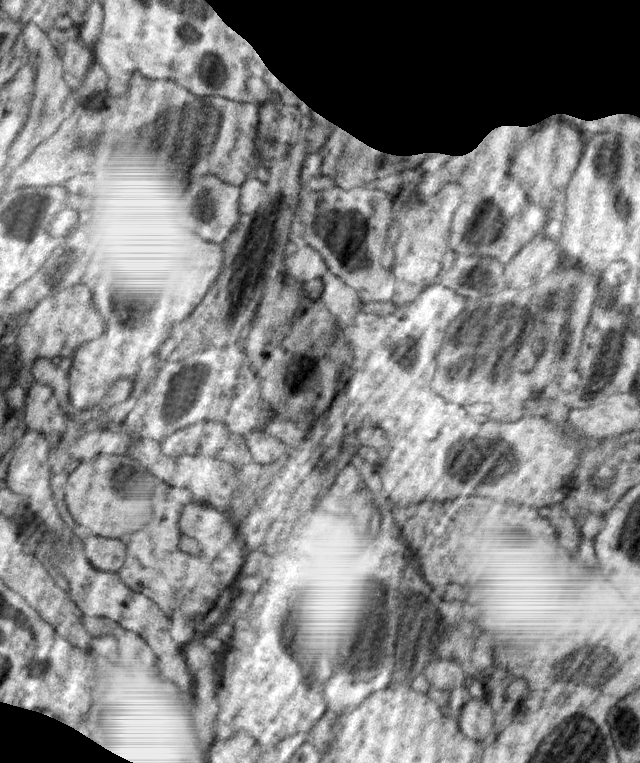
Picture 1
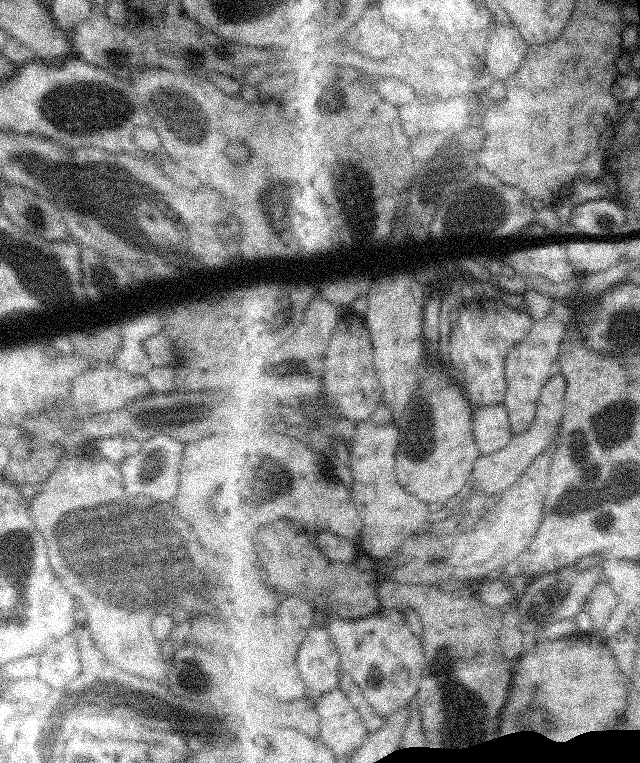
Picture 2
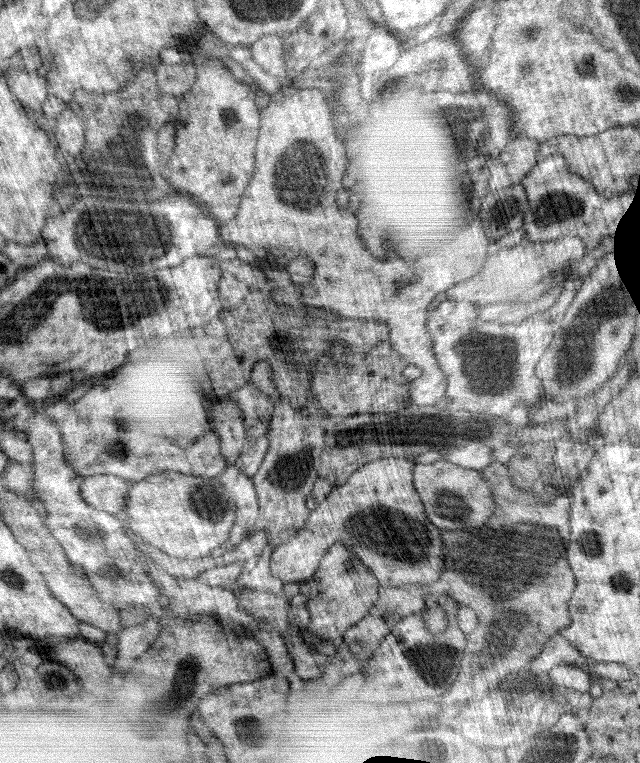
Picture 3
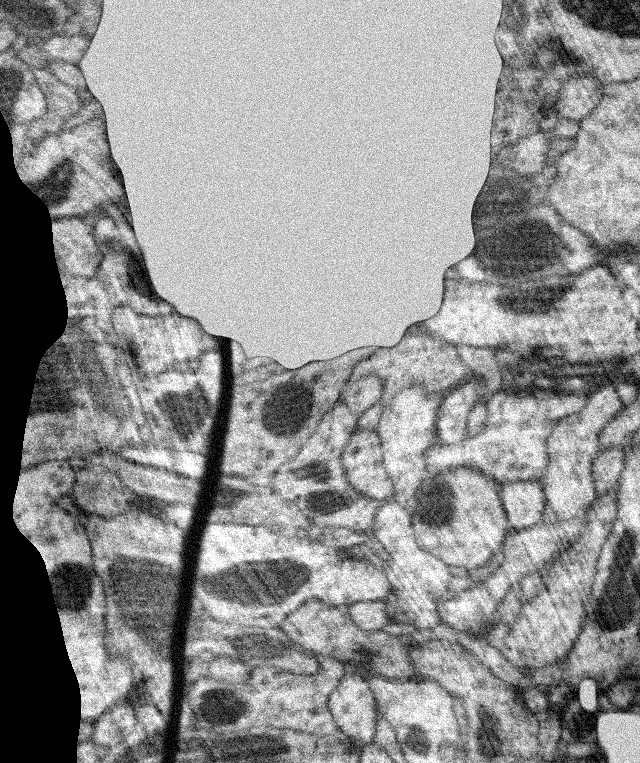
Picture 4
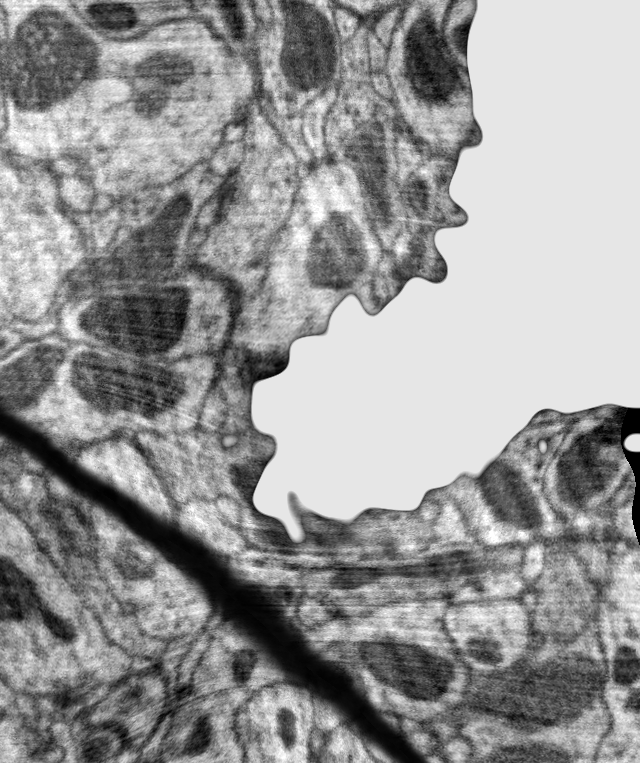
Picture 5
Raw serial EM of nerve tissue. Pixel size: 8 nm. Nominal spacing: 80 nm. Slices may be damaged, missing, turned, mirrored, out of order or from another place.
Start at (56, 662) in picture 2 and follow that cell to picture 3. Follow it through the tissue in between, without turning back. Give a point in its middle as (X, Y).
(571, 677)

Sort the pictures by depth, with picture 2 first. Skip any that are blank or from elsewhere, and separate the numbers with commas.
2, 4, 1, 3, 5

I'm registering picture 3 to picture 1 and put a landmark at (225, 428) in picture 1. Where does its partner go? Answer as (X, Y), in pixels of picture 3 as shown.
(274, 415)

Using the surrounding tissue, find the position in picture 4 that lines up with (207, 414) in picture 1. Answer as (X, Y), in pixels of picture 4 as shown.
(347, 472)

